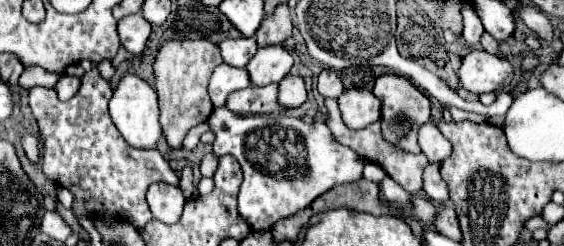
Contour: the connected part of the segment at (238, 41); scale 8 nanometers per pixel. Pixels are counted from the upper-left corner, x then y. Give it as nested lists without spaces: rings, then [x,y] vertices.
[[[227,38],[219,44],[219,48],[221,48],[221,58],[225,64],[245,68],[247,62],[257,52],[257,42],[255,38],[235,38],[235,40]]]

